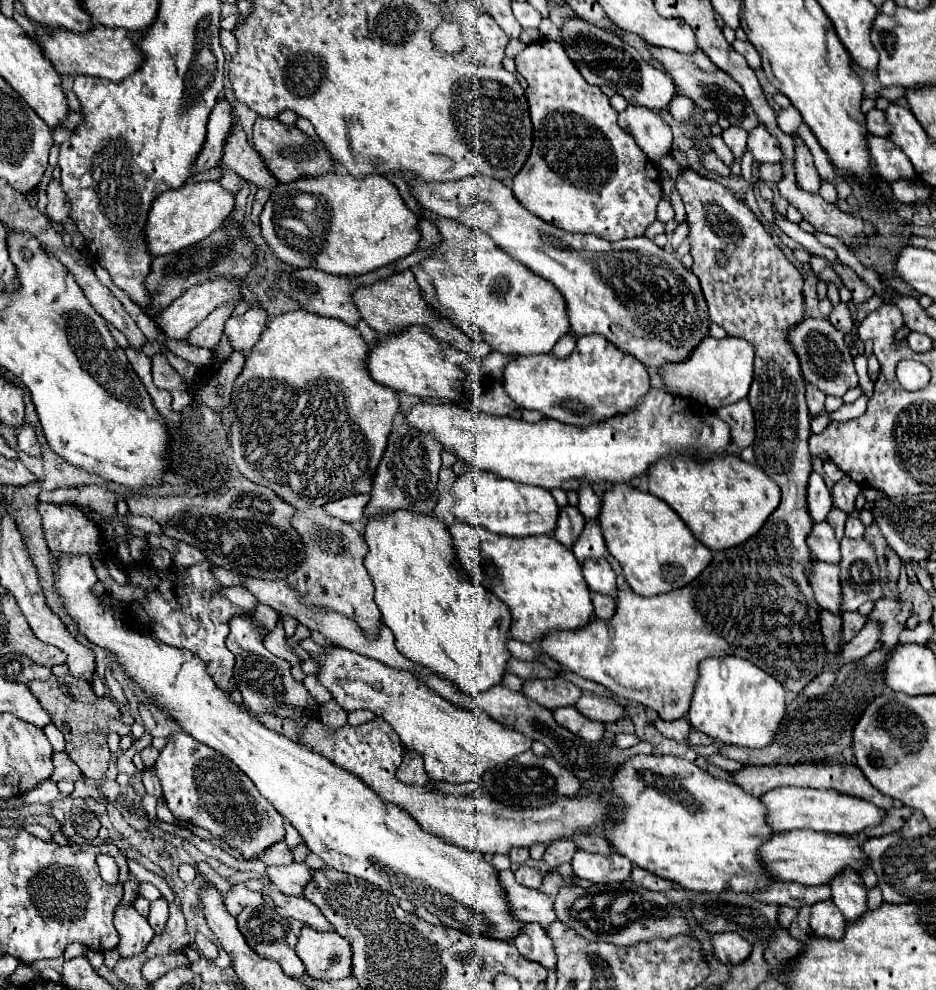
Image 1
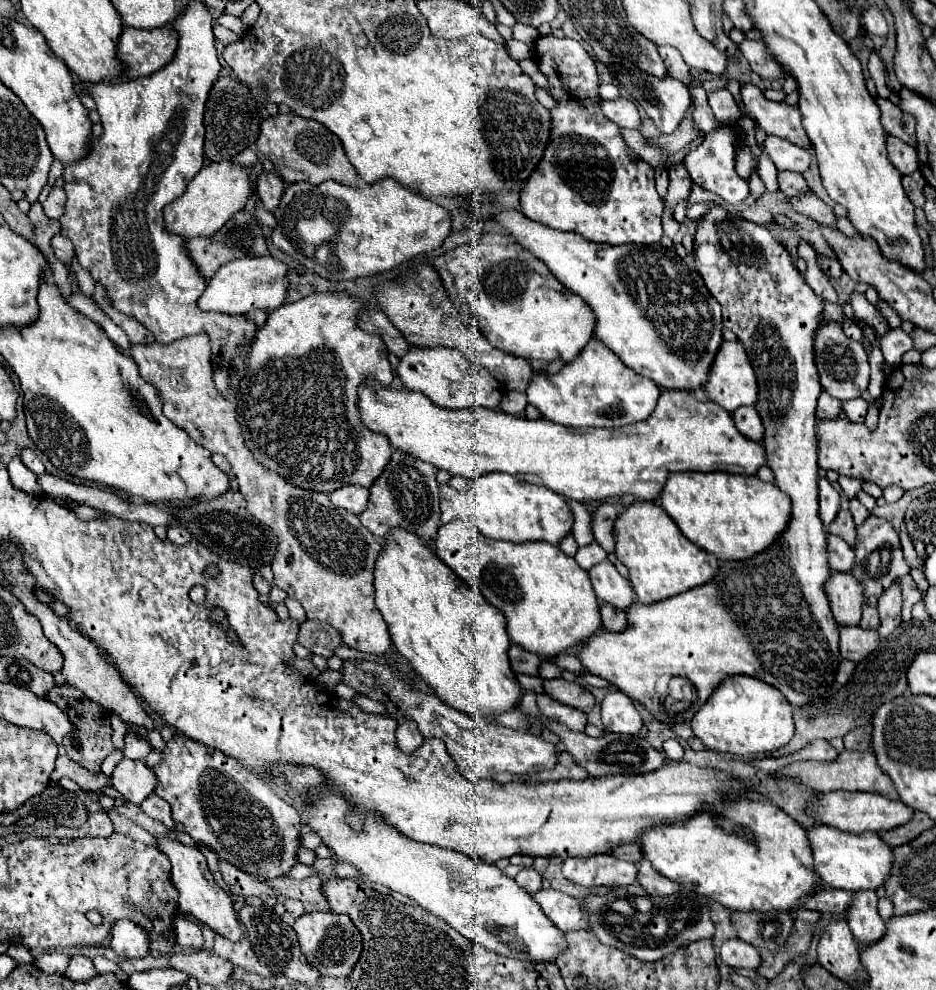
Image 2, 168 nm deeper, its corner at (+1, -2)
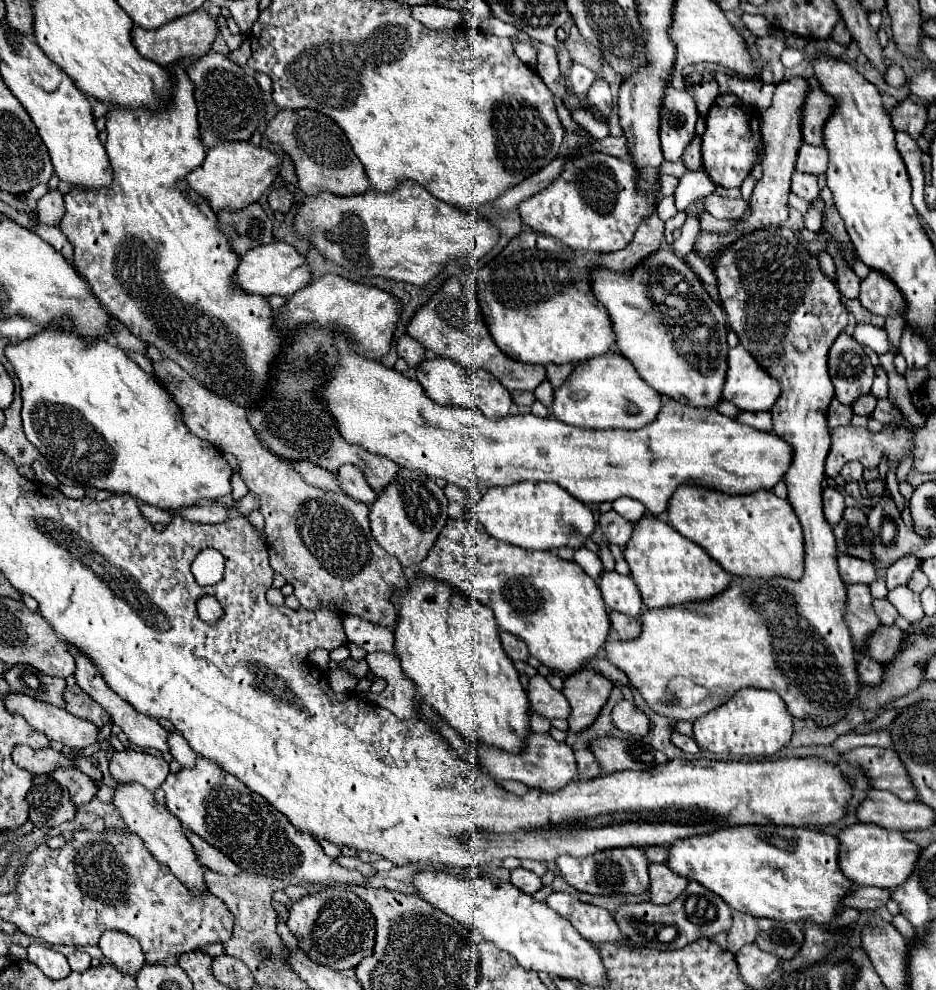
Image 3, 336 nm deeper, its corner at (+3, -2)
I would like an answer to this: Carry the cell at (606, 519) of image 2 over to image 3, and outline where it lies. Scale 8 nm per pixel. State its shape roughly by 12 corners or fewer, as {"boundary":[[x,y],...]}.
{"boundary":[[615,510],[599,516],[599,528],[609,544],[623,548],[633,522]]}

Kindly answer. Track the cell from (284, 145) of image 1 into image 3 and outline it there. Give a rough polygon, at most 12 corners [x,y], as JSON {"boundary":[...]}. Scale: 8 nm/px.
{"boundary":[[279,110],[263,132],[305,194],[369,190],[343,130],[315,110]]}

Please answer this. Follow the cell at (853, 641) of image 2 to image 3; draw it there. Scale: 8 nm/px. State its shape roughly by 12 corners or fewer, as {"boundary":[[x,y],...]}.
{"boundary":[[881,626],[865,640],[865,652],[889,662],[899,650],[903,632]]}

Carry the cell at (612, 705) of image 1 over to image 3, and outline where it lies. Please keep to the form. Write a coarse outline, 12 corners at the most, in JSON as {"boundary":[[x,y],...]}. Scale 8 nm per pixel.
{"boundary":[[629,700],[611,710],[613,724],[631,736],[649,732],[647,716]]}

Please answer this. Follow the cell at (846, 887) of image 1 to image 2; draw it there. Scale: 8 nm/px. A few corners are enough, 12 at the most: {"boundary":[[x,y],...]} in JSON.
{"boundary":[[871,890],[855,892],[849,928],[859,946],[885,936]]}

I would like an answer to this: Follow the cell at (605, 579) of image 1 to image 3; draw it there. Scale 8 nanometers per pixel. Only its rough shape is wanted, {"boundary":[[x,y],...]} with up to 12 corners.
{"boundary":[[601,572],[597,586],[609,610],[645,610],[629,576]]}

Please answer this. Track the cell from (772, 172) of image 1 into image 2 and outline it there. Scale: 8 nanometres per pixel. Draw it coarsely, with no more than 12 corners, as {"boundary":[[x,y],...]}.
{"boundary":[[779,172],[779,190],[787,196],[809,192],[803,174]]}

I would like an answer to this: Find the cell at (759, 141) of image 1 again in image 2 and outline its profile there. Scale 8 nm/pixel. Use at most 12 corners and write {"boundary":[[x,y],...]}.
{"boundary":[[767,136],[763,150],[777,170],[805,172],[811,154],[797,144]]}

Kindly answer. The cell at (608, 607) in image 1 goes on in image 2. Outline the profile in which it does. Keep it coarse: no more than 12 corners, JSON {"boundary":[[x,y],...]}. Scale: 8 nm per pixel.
{"boundary":[[601,604],[601,618],[607,632],[627,628],[627,612]]}

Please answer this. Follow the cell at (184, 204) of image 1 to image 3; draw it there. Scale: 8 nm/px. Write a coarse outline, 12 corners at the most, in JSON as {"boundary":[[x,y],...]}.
{"boundary":[[225,142],[185,180],[209,208],[257,202],[281,160]]}

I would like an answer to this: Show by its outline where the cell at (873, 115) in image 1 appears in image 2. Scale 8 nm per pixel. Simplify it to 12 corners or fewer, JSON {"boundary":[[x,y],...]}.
{"boundary":[[877,96],[887,134],[917,148],[915,118]]}

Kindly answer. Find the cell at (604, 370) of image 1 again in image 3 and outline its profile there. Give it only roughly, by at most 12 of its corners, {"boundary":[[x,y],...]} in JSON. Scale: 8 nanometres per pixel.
{"boundary":[[617,352],[575,364],[551,416],[643,428],[661,396]]}

